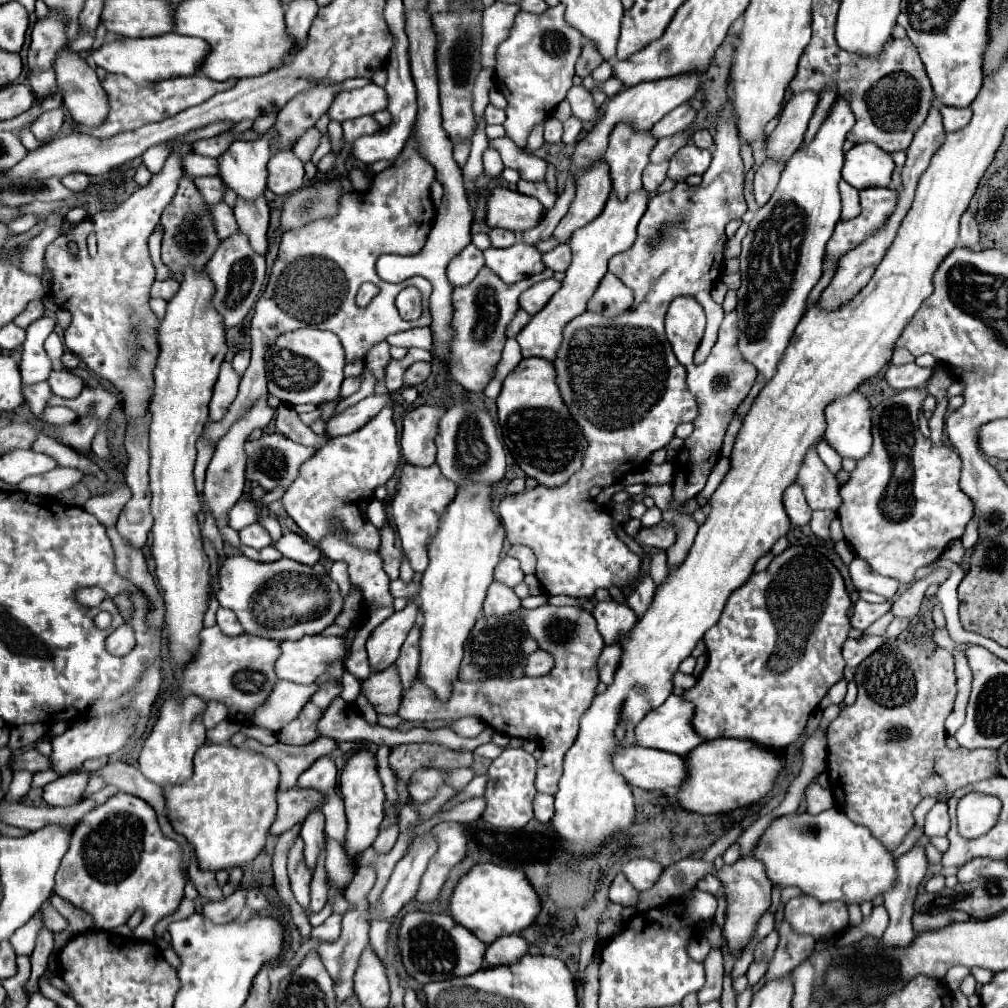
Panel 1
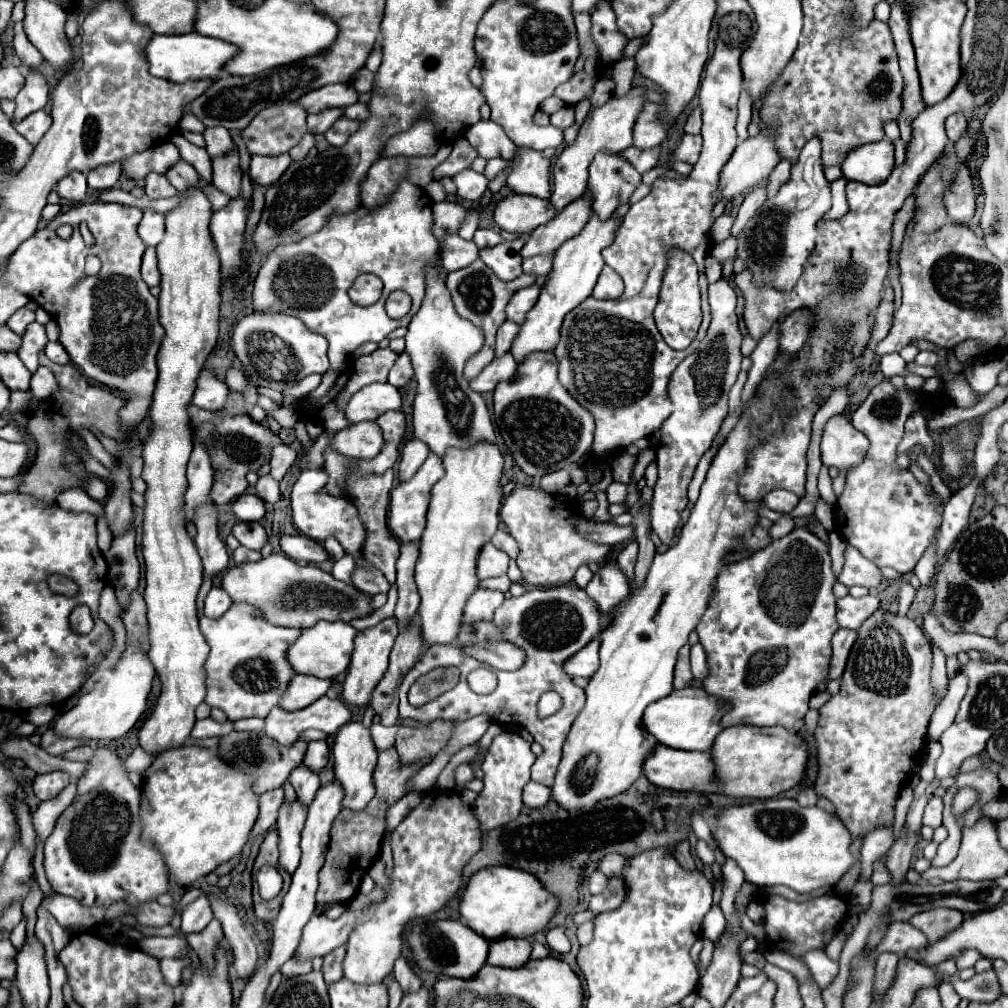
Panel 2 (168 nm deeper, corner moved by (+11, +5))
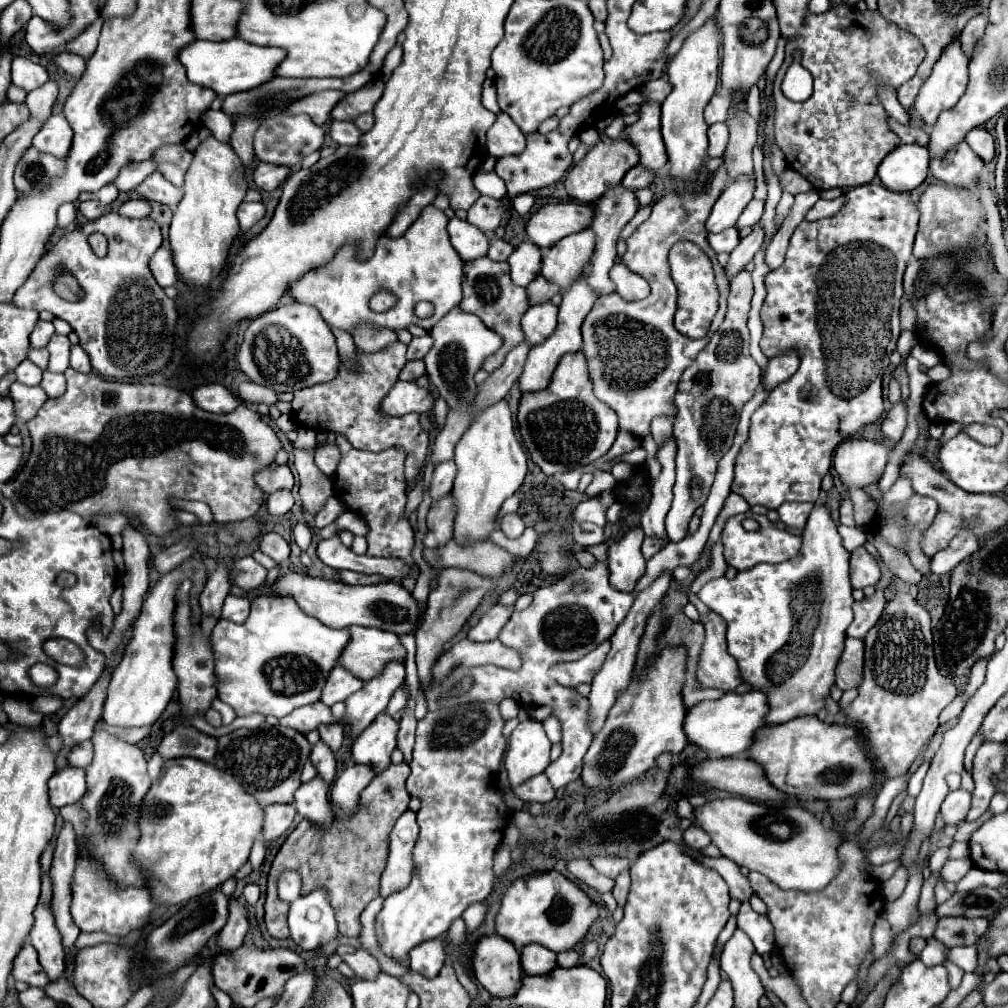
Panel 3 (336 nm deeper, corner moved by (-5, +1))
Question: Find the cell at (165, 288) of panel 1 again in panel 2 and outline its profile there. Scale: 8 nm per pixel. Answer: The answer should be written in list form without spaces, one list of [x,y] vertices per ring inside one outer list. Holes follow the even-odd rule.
[[[148,247],[144,257],[142,257],[142,279],[150,287],[160,285],[160,273],[158,273],[158,261],[156,261],[156,249],[154,247]]]

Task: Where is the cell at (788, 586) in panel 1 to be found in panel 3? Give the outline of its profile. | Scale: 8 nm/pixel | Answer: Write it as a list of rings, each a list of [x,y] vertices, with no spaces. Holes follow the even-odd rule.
[[[814,507],[802,537],[800,553],[784,563],[760,563],[752,569],[738,571],[734,579],[718,577],[708,581],[698,597],[708,605],[716,615],[720,615],[726,625],[728,653],[738,661],[742,681],[748,683],[754,691],[768,693],[770,711],[764,721],[768,725],[780,725],[798,717],[818,715],[826,707],[826,697],[834,685],[834,669],[844,651],[846,629],[852,623],[852,587],[848,571],[850,553],[842,547],[842,537],[836,531],[834,521],[826,507]]]

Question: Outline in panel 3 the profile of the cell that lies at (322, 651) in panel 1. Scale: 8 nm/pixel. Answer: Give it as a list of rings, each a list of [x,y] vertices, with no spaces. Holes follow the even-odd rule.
[[[350,627],[350,641],[342,649],[342,653],[338,657],[338,665],[344,667],[354,677],[360,677],[362,681],[368,681],[382,671],[386,661],[392,661],[392,659],[404,661],[404,657],[406,657],[406,649],[400,645],[396,633],[382,631],[382,629],[372,629],[372,627]]]

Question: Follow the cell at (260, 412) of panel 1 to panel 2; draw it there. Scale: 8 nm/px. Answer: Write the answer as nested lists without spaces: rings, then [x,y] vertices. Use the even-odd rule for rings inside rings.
[[[208,505],[196,511],[196,549],[202,559],[204,575],[214,577],[228,567],[226,543],[218,537],[216,529],[216,505]]]

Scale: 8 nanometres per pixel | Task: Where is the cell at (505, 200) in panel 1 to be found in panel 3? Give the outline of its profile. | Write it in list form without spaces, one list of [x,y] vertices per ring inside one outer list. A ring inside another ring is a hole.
[[[548,203],[542,205],[528,221],[526,233],[538,247],[550,247],[562,237],[588,227],[592,207],[582,203]]]

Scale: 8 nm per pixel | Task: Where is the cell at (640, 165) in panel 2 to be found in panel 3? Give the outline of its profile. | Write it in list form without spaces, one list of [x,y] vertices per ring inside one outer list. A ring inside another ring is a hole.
[[[640,163],[636,167],[632,167],[624,179],[622,179],[622,185],[630,187],[630,189],[642,189],[642,187],[648,187],[650,183],[654,181],[654,173],[648,171],[644,165],[640,167]]]

